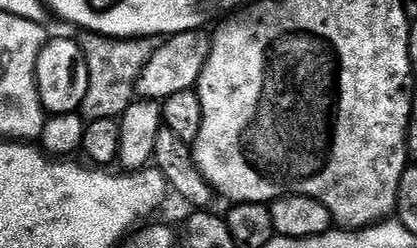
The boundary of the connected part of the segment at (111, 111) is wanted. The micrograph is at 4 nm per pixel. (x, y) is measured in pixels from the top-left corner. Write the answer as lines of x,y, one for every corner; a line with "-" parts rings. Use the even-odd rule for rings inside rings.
85,33
80,36
79,46
83,56
83,71
89,74
89,88
83,91
79,99
79,111
86,120
94,119
117,119
126,111
129,106
135,102
135,88
137,86
137,78
143,69
143,65
147,65
147,61
153,55
155,46
152,38
148,39
110,39
107,35
94,35

